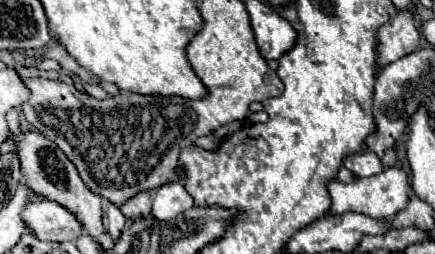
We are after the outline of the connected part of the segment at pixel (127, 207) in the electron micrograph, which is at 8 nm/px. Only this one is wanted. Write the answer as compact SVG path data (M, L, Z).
M139 192L135 194L135 198L129 198L123 206L121 212L127 218L147 218L151 214L151 204L153 204L153 192Z

